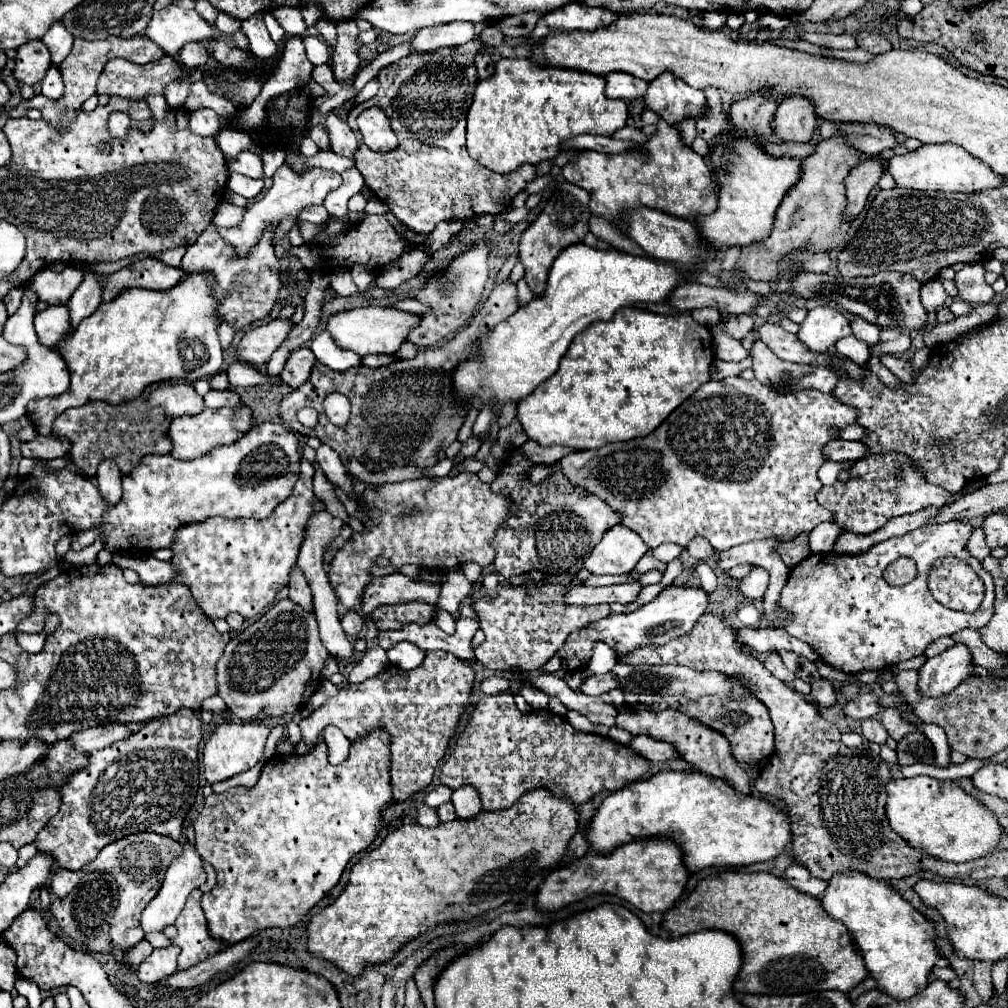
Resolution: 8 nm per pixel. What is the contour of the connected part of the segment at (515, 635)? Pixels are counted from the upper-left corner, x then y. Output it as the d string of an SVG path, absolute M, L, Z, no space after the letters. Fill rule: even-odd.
M539 584L539 586L509 586L501 588L495 598L479 598L473 602L473 610L479 618L485 642L477 648L477 660L491 668L507 672L521 668L525 672L541 668L555 652L565 644L571 632L605 618L611 613L608 604L594 606L567 606L563 602L567 588L563 584Z

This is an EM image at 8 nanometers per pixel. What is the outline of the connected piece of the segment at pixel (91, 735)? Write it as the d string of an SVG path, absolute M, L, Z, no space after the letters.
M107 724L107 726L97 726L97 728L89 728L89 730L81 730L75 732L69 740L73 740L73 746L77 746L79 750L87 750L89 754L95 750L101 750L105 746L109 746L111 742L119 742L125 736L129 738L133 732L129 726L125 724Z

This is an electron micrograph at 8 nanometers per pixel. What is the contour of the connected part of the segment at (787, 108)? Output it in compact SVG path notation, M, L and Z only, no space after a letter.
M785 98L773 120L775 142L811 142L815 126L817 118L807 98Z

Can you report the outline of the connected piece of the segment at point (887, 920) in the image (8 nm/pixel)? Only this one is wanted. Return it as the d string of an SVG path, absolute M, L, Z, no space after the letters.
M861 872L833 874L821 896L821 906L831 918L847 926L881 992L907 1000L927 986L927 976L939 958L933 942L933 922L917 914L895 888Z

